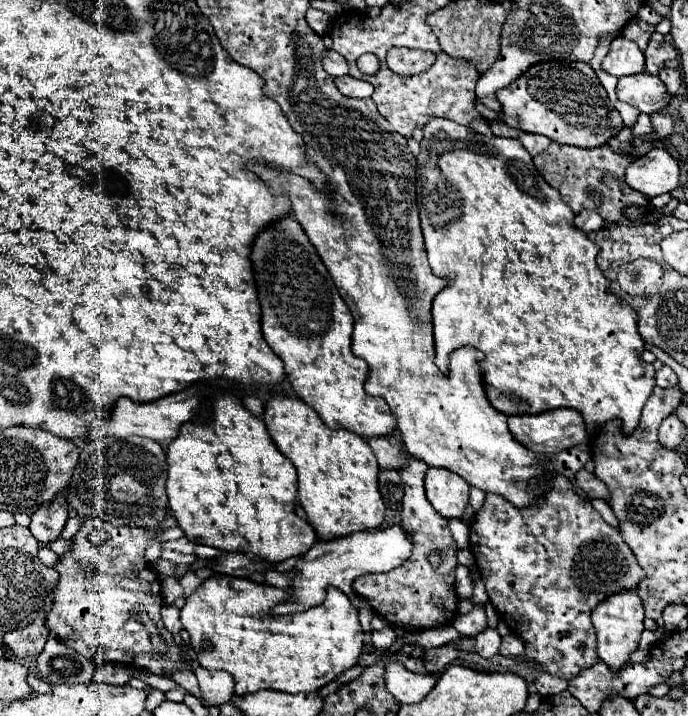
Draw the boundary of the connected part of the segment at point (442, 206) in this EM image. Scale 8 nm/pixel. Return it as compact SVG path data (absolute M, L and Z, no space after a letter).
M431 117L431 121L423 127L421 153L419 153L419 157L417 157L417 205L419 205L419 213L421 213L421 227L423 227L426 252L427 255L429 255L429 265L431 265L431 269L433 269L435 275L447 275L447 277L449 277L449 285L447 285L441 293L437 293L437 297L433 299L433 327L435 327L436 351L434 358L435 364L442 373L447 374L448 351L451 351L451 349L457 349L457 347L463 347L463 345L467 343L467 345L477 347L479 351L485 353L485 359L481 361L481 371L483 371L483 379L489 379L489 403L491 403L497 411L501 411L503 415L507 415L507 417L511 417L511 415L537 415L537 413L545 413L545 411L551 411L551 409L557 409L557 407L571 407L571 409L577 409L577 411L585 417L585 423L591 425L591 427L595 427L595 425L599 427L599 425L611 421L613 417L619 417L619 419L623 419L623 431L625 431L625 433L631 433L631 431L639 425L641 409L643 409L643 405L647 403L647 399L649 399L649 395L651 395L651 391L653 391L653 387L655 387L655 381L653 381L653 377L655 377L655 369L653 369L653 365L649 365L649 363L645 365L643 359L641 359L641 355L643 355L643 351L645 351L645 341L639 337L639 331L637 331L637 315L635 315L635 311L633 311L633 309L631 309L623 299L619 299L617 295L607 293L611 281L609 281L607 277L603 277L603 273L599 271L599 267L597 267L597 263L595 263L595 257L597 257L597 253L599 253L599 247L597 247L597 245L595 245L595 243L593 243L593 241L591 241L591 239L589 239L581 229L575 227L575 223L573 223L573 219L575 219L573 211L571 211L571 209L561 201L559 191L553 189L553 187L549 187L549 185L545 183L545 179L539 175L539 171L535 169L533 159L531 159L531 155L527 153L527 149L523 149L523 145L519 145L517 139L507 139L507 137L487 137L487 135L481 135L481 133L473 133L473 149L471 149L471 145L469 145L469 133L471 133L471 129L467 129L467 127L463 127L463 125L457 125L455 121L439 119L439 117Z

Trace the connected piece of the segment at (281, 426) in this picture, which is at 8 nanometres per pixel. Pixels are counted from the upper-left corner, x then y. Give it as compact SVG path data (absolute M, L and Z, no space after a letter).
M275 395L267 401L263 421L265 421L275 445L279 447L279 451L285 457L289 457L297 469L299 503L305 509L311 527L319 533L319 539L327 541L327 539L335 539L335 537L345 537L349 533L373 529L383 523L387 507L379 493L379 465L375 461L375 453L369 447L367 439L355 435L349 429L329 429L305 401L285 397L285 395Z

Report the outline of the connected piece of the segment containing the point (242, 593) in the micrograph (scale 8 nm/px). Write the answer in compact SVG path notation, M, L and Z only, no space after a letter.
M215 573L205 579L193 595L187 597L185 607L181 609L183 629L191 635L191 645L197 649L197 661L205 669L223 669L235 679L235 693L245 695L249 691L275 689L288 693L317 692L323 685L333 681L339 673L353 667L359 659L365 635L359 623L359 609L353 607L349 597L331 587L327 599L319 607L311 607L301 613L291 615L273 615L273 607L289 599L287 589L277 589L273 585L255 583L249 579L239 579L223 573Z

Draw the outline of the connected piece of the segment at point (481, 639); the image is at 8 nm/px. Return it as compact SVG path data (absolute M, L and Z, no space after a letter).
M485 627L479 635L475 635L477 653L479 653L483 659L489 659L489 657L493 657L495 653L499 653L499 645L501 645L501 635L499 635L497 629Z

